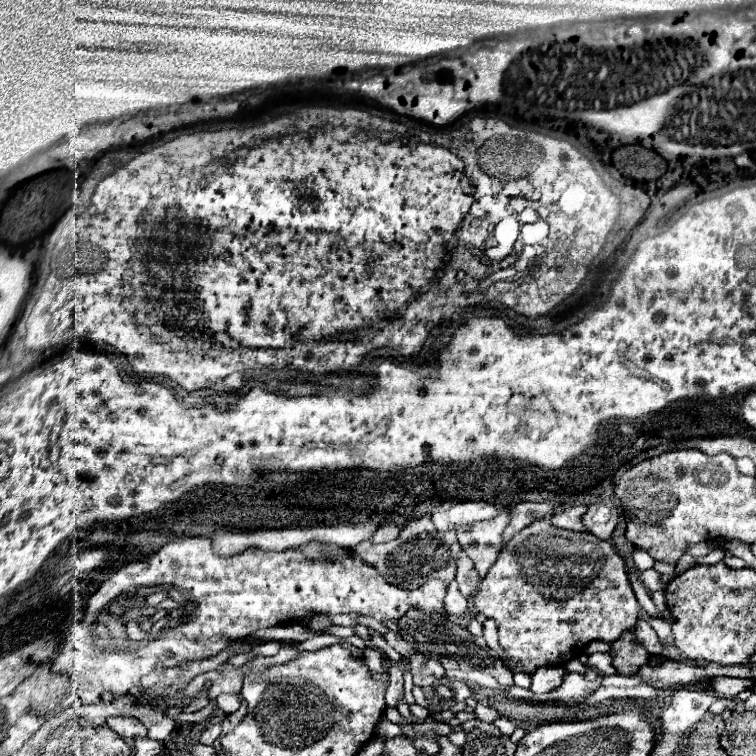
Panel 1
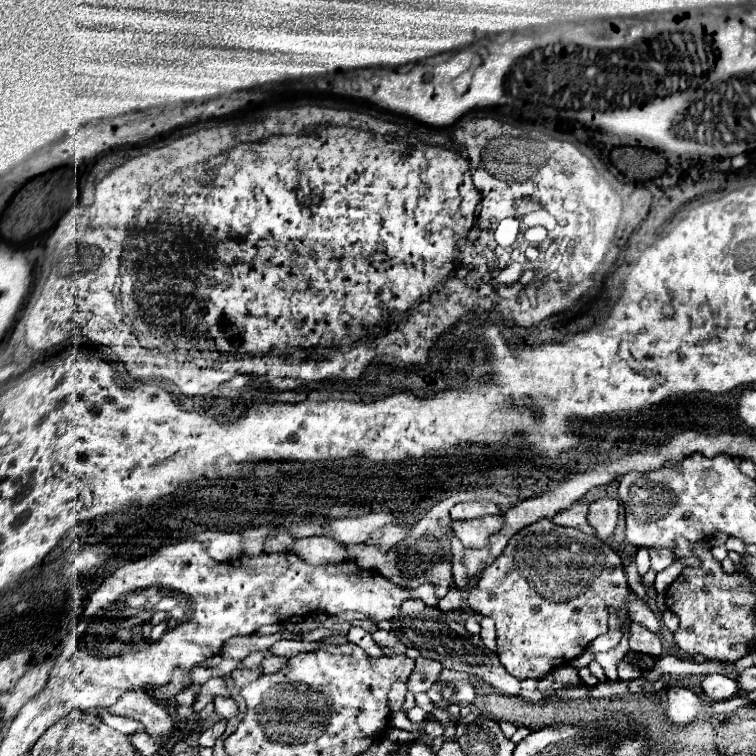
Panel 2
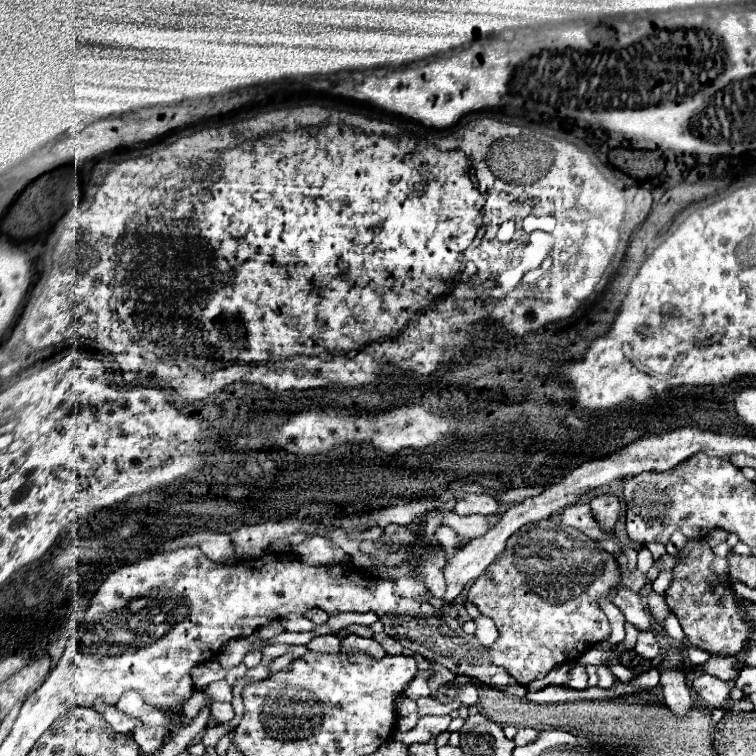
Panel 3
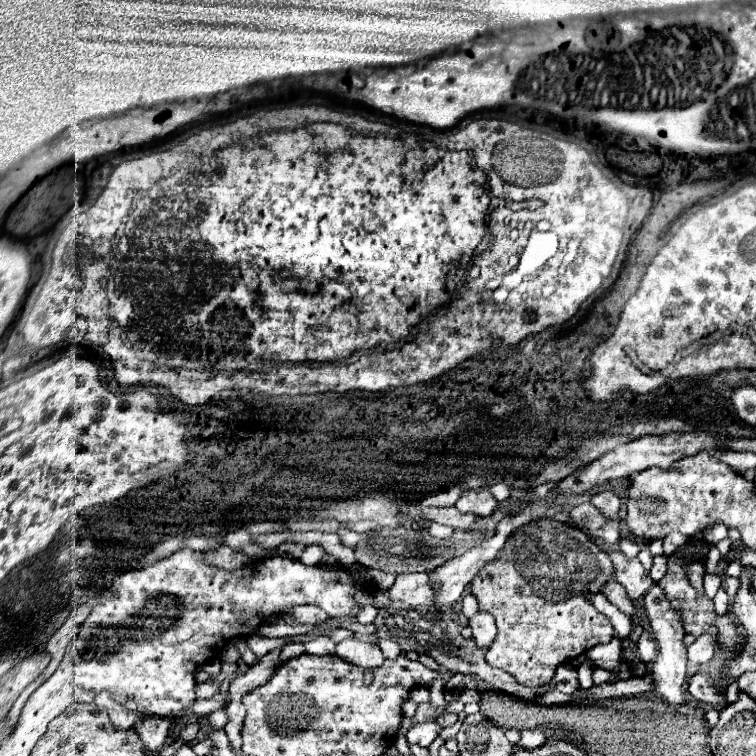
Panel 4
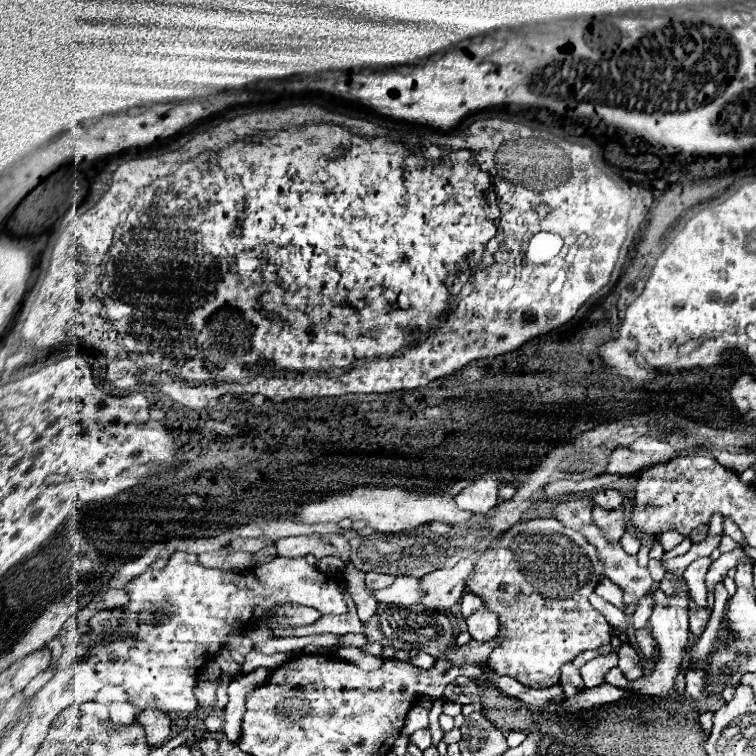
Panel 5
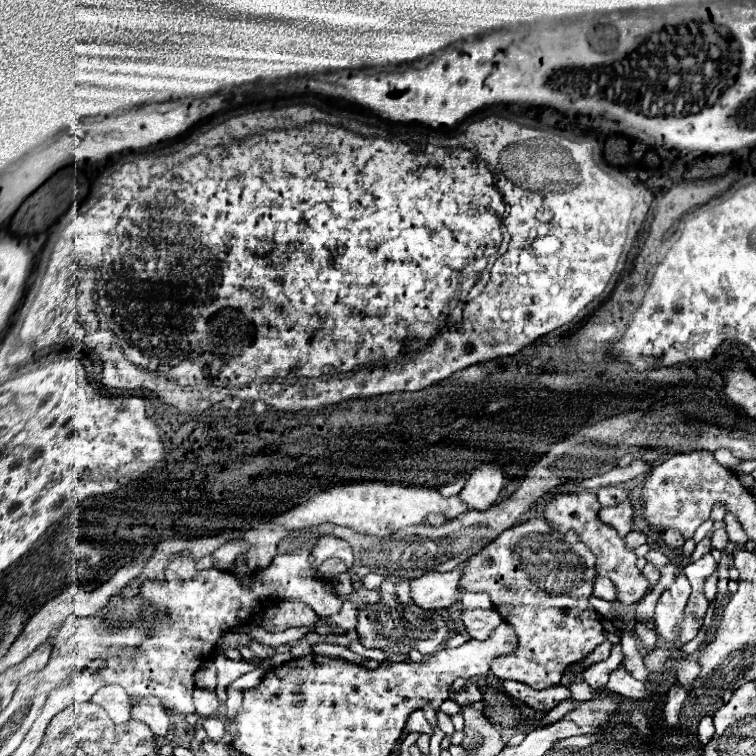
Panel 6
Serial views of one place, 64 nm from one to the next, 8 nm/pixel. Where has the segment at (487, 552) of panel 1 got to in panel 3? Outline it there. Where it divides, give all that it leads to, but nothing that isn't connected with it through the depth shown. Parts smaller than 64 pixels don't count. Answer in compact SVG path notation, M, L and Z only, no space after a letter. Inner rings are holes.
M454 512L444 514L444 524L450 526L456 534L460 534L466 540L474 540L484 536L492 526L488 524L486 516L474 514L474 516L458 516Z

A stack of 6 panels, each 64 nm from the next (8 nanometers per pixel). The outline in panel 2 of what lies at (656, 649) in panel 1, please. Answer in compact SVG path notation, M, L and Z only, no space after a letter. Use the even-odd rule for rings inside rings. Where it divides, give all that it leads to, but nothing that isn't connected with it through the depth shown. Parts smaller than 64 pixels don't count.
M636 622L630 624L628 644L630 644L630 650L634 650L634 652L642 652L642 654L650 654L650 656L662 654L662 644L660 644L658 634L650 632L648 628L644 628L642 624L636 624Z

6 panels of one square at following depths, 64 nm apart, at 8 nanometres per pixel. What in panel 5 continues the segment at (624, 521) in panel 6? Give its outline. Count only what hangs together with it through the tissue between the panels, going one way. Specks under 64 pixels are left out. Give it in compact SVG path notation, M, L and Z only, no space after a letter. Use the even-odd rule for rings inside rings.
M594 506L592 508L592 522L604 532L604 536L608 538L608 542L618 542L626 530L624 524L624 510L604 510Z

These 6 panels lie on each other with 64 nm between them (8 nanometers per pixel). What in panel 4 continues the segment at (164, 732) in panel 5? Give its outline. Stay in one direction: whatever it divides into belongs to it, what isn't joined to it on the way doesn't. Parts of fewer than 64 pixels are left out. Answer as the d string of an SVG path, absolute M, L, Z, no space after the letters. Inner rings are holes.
M152 716L152 718L146 718L146 720L138 720L136 734L140 736L140 740L144 742L144 748L148 752L158 752L166 744L168 728L170 728L170 724L168 724L166 718Z

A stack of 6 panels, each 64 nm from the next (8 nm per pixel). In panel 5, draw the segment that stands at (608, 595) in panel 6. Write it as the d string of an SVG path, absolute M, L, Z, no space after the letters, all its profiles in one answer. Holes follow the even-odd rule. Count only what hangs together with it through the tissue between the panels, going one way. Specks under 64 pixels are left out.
M602 578L600 586L596 588L596 594L598 594L598 596L602 596L604 600L608 600L610 604L618 606L620 610L626 610L626 608L628 608L628 606L624 604L624 598L622 598L620 588L618 588L616 584L612 584L612 580L608 580L608 578Z

